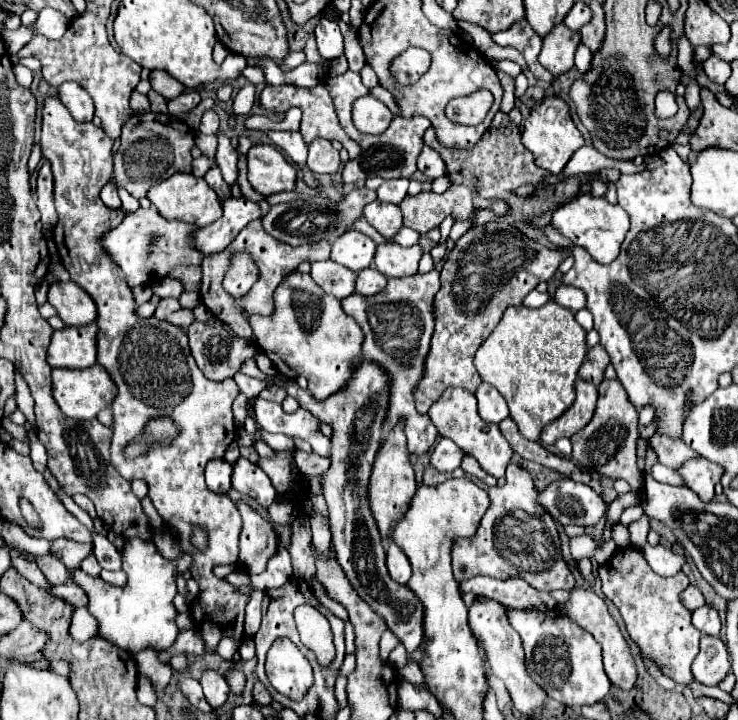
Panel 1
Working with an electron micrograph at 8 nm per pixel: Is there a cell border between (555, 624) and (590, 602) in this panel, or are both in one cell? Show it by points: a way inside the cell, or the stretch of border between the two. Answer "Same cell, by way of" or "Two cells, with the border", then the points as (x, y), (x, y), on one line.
Two cells, with the border (559, 610), (568, 619), (581, 625), (588, 633), (591, 633), (594, 639), (601, 645), (604, 669), (611, 684)

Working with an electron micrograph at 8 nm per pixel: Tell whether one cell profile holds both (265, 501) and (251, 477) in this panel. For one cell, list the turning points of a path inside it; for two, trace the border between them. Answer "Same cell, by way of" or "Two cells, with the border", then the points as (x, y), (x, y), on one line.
Same cell, by way of (259, 489)

